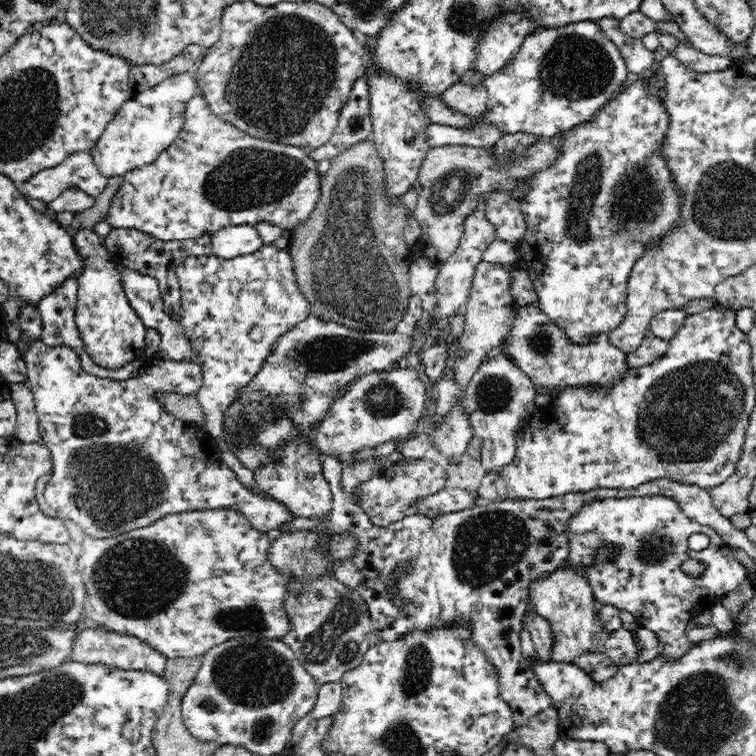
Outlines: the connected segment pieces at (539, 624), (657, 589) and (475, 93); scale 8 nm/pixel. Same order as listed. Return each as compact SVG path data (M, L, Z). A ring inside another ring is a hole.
M526 612L522 618L522 629L530 632L536 659L550 661L555 648L554 625L547 618Z
M662 495L604 499L585 504L565 522L565 534L569 542L565 570L587 568L584 577L592 587L595 600L631 612L641 631L656 633L662 646L660 656L668 663L678 662L691 650L685 630L693 617L711 610L724 594L751 578L732 558L730 546L713 528L689 519L674 499ZM696 532L710 539L708 548L701 552L694 552L688 546L688 537ZM608 546L619 552L616 560L597 560L598 550ZM688 558L706 562L706 574L700 578L684 574L680 564Z
M481 82L477 86L468 86L466 83L454 84L441 96L444 103L458 112L467 113L468 116L480 116L487 108L487 91Z

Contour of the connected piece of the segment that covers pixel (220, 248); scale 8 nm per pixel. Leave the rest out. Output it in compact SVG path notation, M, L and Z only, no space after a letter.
M247 224L226 227L211 235L211 252L223 259L251 255L264 245L256 227Z

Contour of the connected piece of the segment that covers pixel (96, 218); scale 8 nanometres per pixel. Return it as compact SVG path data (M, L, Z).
M124 175L111 176L107 180L106 188L96 197L94 206L84 210L80 213L75 213L71 225L66 229L71 237L77 233L80 229L93 229L93 226L107 217L107 213L110 209L110 203L114 195L121 187L124 181Z

